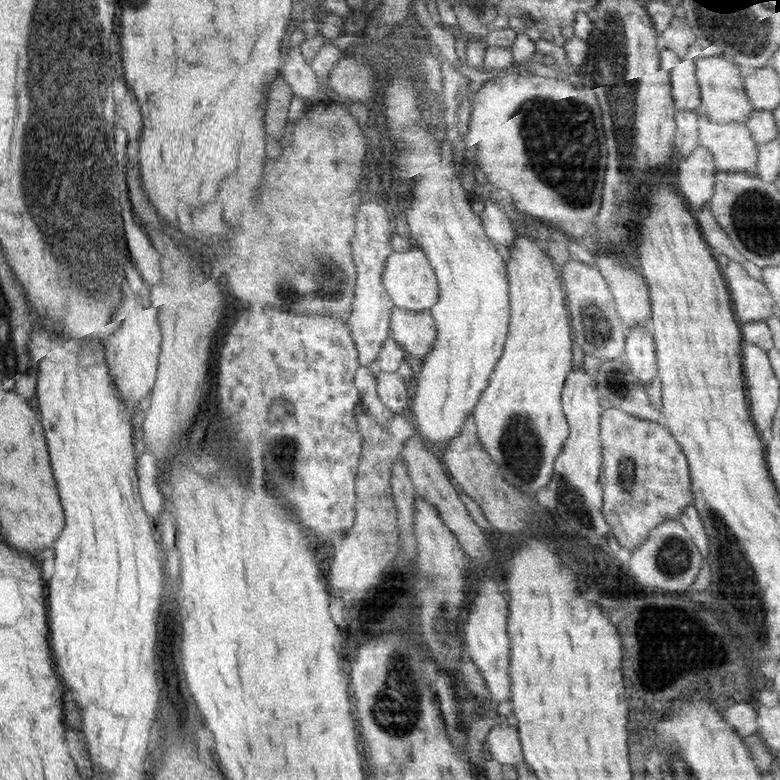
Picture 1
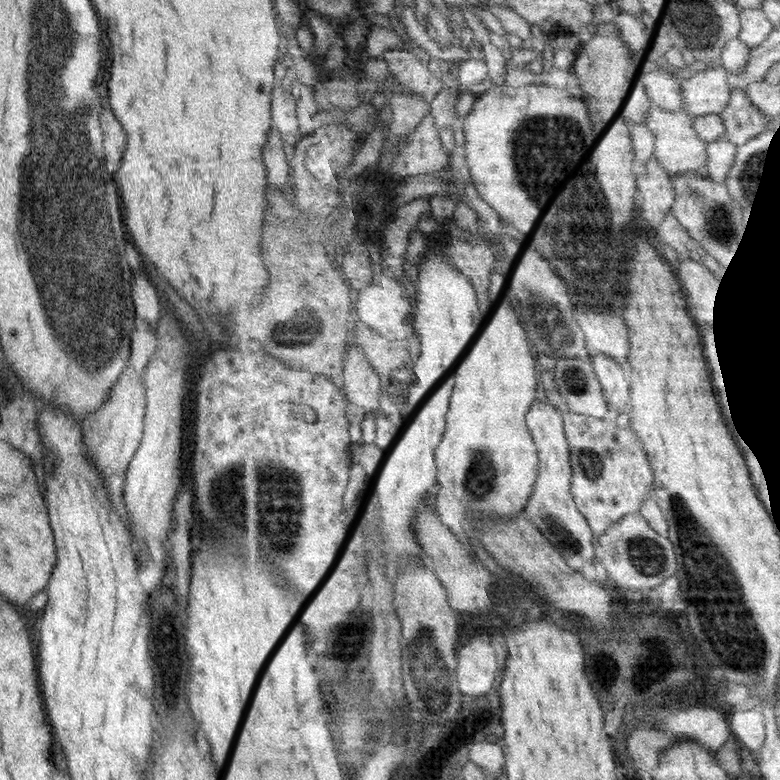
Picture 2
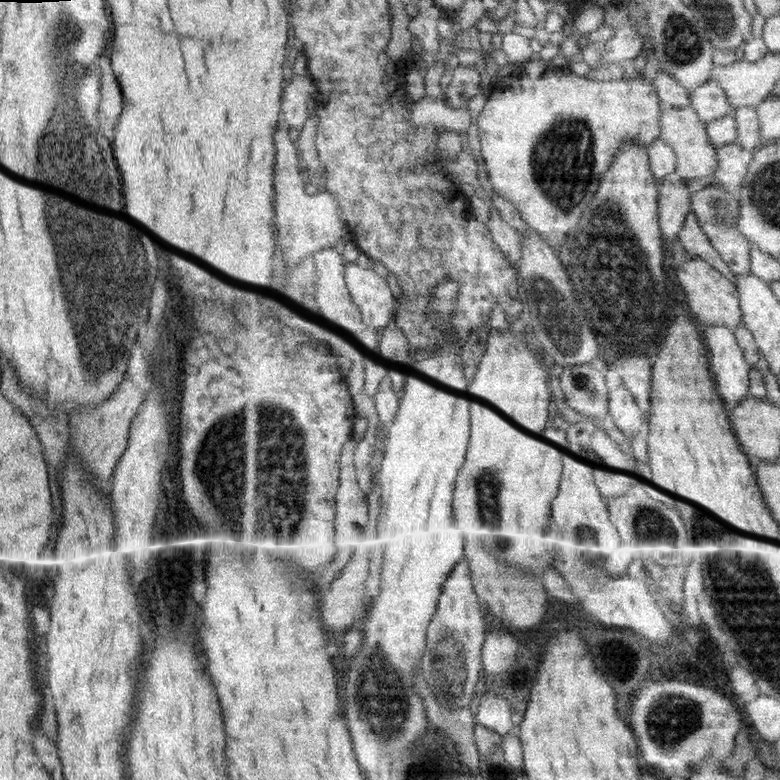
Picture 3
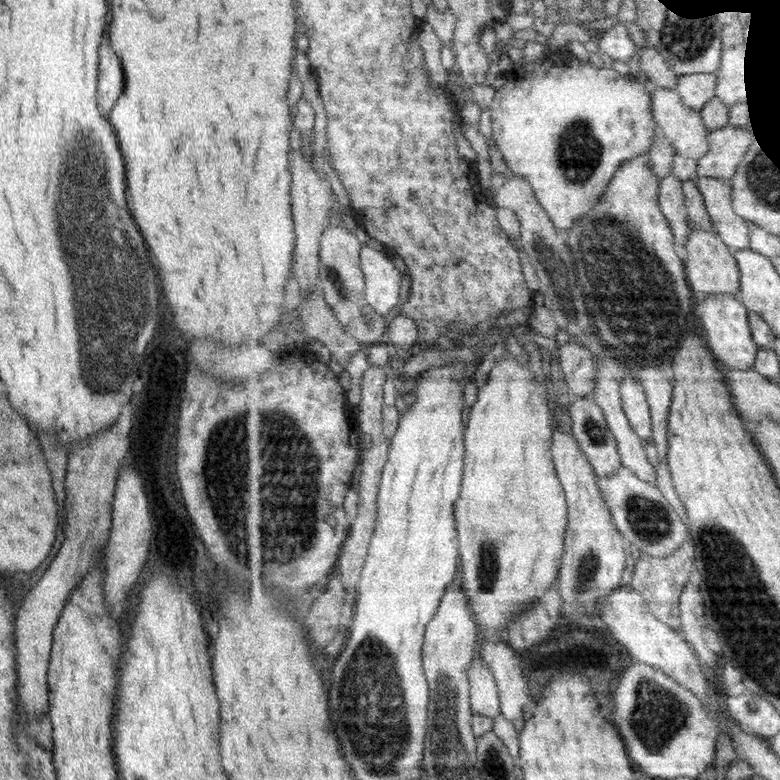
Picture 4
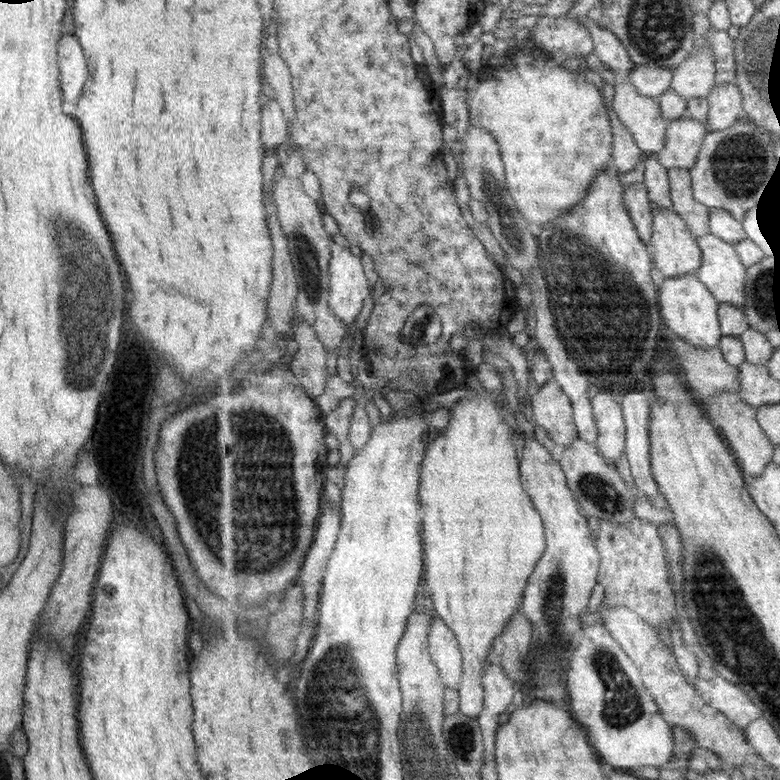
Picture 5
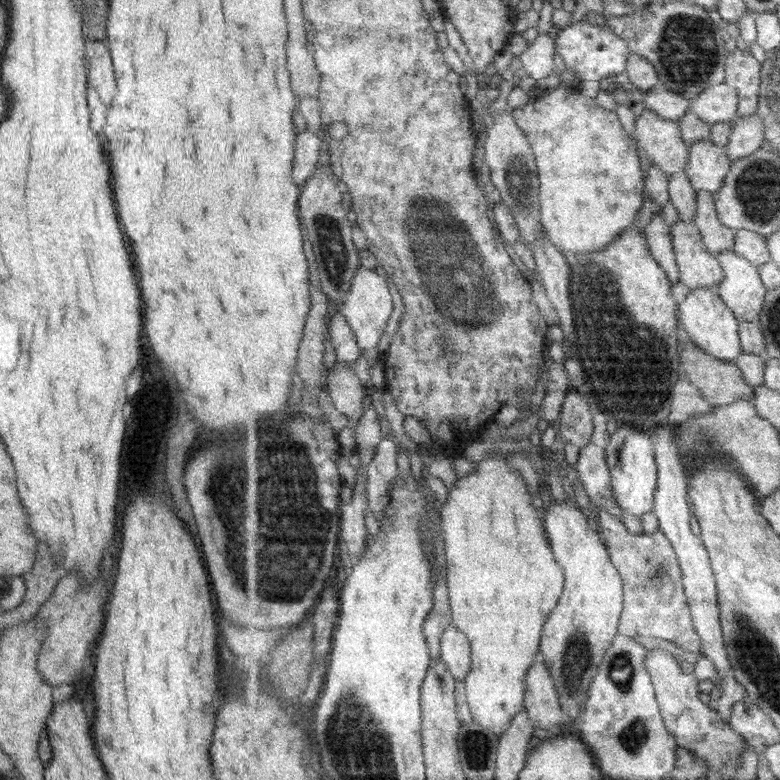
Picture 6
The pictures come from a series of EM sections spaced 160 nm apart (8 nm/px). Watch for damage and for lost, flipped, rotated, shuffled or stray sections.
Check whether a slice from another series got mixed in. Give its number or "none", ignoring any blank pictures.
none

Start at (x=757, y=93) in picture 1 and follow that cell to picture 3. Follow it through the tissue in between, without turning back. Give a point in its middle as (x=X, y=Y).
(x=710, y=101)

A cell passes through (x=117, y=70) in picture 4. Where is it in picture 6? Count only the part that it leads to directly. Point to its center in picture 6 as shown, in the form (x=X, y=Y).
(x=100, y=76)

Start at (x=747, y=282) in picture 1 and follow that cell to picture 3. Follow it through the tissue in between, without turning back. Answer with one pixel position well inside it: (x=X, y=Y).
(x=713, y=299)

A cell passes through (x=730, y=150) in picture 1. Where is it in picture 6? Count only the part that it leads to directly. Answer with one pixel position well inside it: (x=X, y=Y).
(x=662, y=140)

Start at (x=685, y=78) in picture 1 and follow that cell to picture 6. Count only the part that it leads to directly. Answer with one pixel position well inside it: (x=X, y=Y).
(x=592, y=181)

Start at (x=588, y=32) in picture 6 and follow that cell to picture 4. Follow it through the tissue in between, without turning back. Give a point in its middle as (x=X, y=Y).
(x=616, y=42)

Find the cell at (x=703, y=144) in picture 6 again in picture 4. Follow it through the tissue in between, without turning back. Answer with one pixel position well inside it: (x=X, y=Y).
(x=729, y=146)

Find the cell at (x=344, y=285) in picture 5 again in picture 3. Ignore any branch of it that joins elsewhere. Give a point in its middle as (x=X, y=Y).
(x=373, y=294)

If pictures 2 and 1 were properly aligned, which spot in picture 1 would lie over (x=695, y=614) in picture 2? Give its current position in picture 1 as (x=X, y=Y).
(x=716, y=609)

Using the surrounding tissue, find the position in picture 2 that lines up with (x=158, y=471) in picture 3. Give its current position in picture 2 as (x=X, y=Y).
(x=160, y=514)

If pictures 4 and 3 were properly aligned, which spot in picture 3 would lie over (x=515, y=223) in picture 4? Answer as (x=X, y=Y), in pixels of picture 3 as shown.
(x=507, y=241)

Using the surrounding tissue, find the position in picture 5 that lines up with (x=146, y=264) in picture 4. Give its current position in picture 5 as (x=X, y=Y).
(x=116, y=258)

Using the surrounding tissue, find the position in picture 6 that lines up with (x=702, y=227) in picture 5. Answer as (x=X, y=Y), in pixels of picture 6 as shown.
(x=732, y=250)

